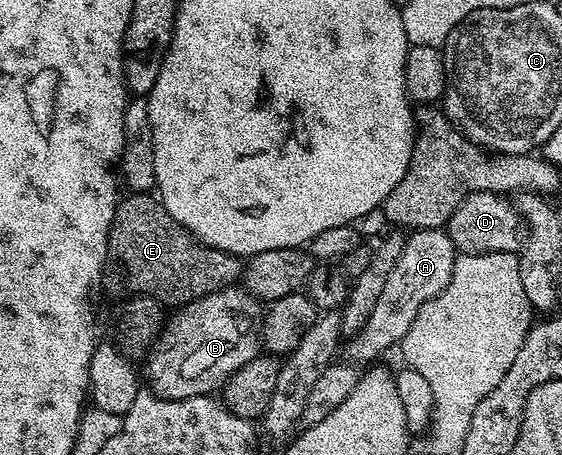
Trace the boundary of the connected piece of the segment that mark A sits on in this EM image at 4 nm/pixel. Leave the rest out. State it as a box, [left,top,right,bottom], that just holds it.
[344,229,456,364]

